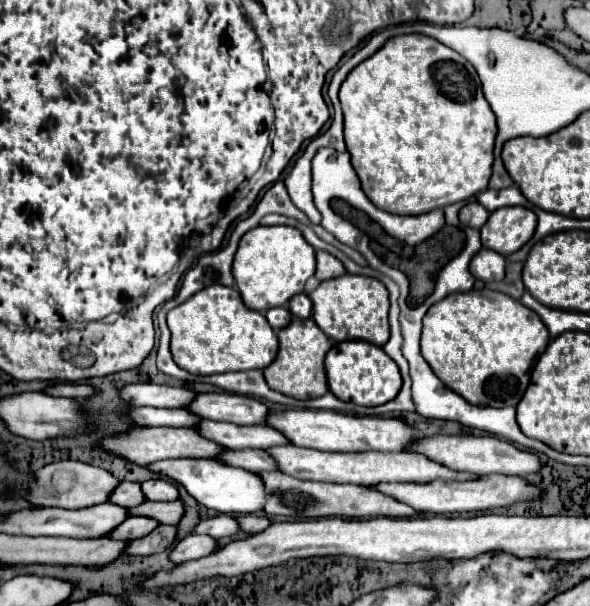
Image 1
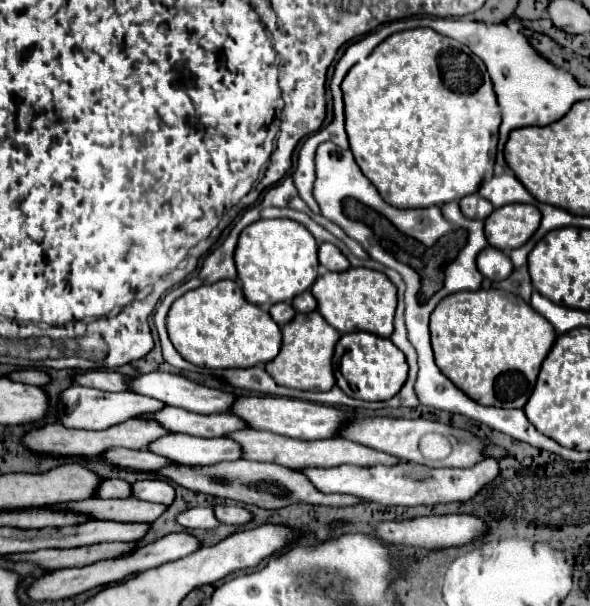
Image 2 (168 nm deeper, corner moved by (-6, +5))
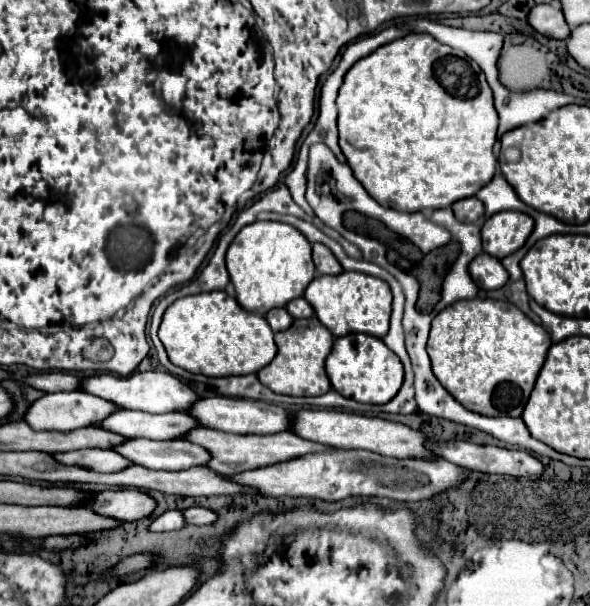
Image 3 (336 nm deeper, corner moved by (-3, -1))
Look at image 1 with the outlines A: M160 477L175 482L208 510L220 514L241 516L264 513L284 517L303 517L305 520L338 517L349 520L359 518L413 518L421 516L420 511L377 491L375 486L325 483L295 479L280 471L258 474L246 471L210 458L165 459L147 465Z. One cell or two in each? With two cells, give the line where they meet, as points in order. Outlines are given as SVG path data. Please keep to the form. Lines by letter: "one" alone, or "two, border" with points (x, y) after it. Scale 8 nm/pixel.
A: two, border (261, 474), (266, 492), (265, 504), (263, 506), (264, 512)

